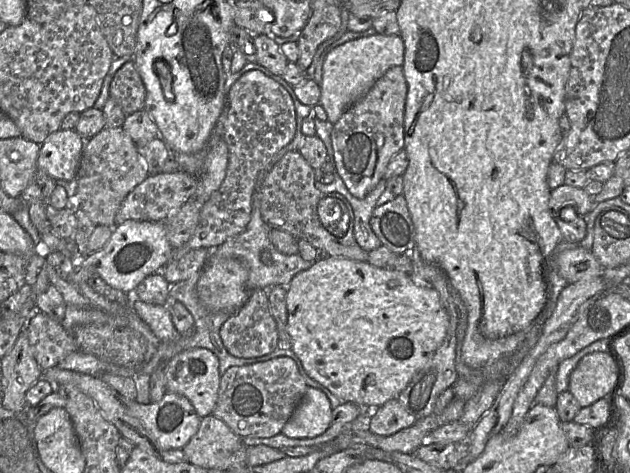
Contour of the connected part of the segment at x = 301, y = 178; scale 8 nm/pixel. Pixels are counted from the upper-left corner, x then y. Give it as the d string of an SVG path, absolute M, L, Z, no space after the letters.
M300 151L287 152L271 169L263 181L261 190L261 215L271 228L289 232L296 239L304 239L322 254L336 258L367 261L368 252L361 248L353 232L354 215L349 202L339 193L324 193L315 188L314 169L303 158Z

